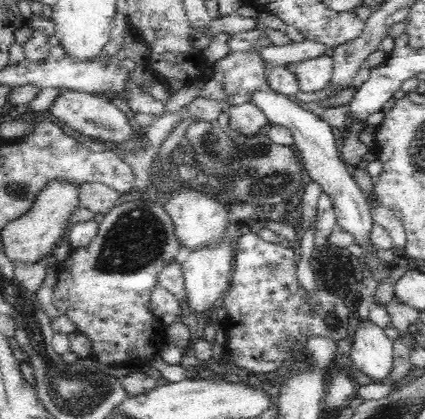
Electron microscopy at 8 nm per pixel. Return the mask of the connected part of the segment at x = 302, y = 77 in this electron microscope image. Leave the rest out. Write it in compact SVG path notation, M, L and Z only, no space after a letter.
M324 55L304 61L293 68L299 90L318 91L329 87L333 75L333 57Z

